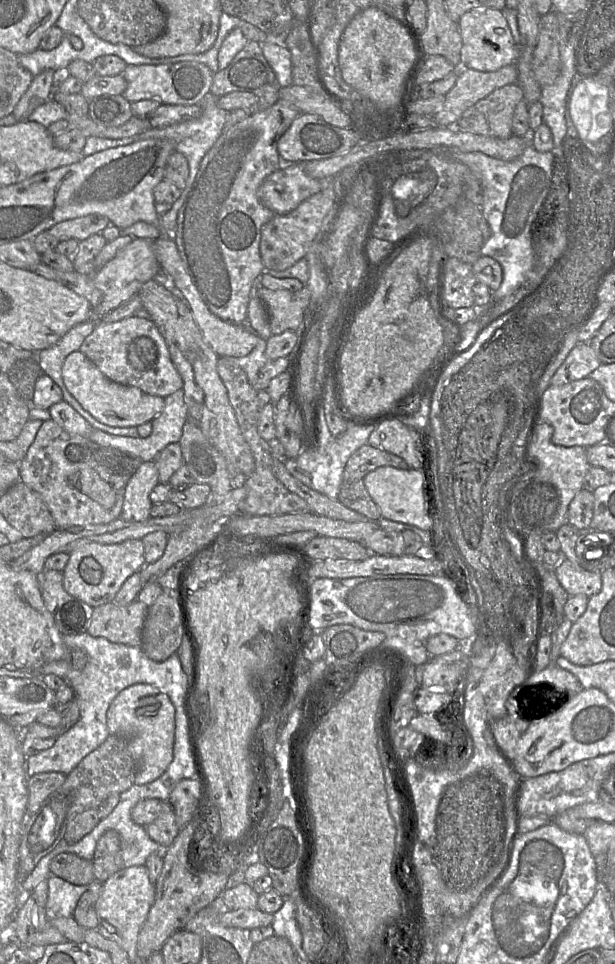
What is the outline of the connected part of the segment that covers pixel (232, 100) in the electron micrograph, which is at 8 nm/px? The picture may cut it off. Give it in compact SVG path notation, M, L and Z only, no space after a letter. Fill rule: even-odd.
M231 92L220 97L214 97L213 95L211 95L202 102L201 106L203 108L203 113L197 119L188 120L164 128L148 128L140 134L122 139L109 139L91 136L86 138L82 155L83 157L87 157L93 155L94 153L107 150L109 148L125 146L141 140L166 140L174 146L175 150L185 155L189 164L190 176L195 177L199 169L201 160L220 137L223 129L226 126L226 123L228 123L229 112L237 110L248 110L249 108L258 105L258 100L258 96L249 92Z

